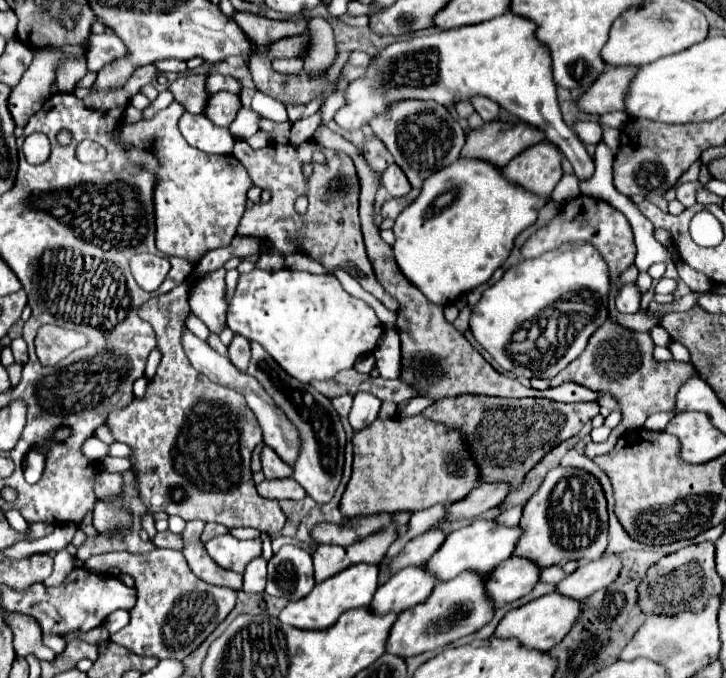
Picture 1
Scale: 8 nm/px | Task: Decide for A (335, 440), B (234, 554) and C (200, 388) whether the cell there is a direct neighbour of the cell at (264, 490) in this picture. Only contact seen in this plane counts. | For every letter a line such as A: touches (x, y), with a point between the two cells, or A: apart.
A: touches (300, 485)
B: apart
C: touches (263, 496)

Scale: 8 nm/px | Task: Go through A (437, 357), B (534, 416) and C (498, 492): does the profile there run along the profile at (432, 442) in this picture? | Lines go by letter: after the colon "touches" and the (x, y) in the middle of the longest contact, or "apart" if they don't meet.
A: apart
B: touches (463, 439)
C: touches (464, 497)

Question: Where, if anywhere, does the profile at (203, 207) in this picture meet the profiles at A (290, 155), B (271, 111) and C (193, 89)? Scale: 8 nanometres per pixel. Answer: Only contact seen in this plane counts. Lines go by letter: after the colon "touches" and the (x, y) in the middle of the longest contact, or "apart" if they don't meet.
A: touches (244, 168)
B: apart
C: touches (181, 103)

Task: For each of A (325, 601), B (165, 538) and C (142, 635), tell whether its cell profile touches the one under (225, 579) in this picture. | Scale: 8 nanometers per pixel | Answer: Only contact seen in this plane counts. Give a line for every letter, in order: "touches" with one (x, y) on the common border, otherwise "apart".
A: apart
B: touches (183, 541)
C: touches (203, 580)

